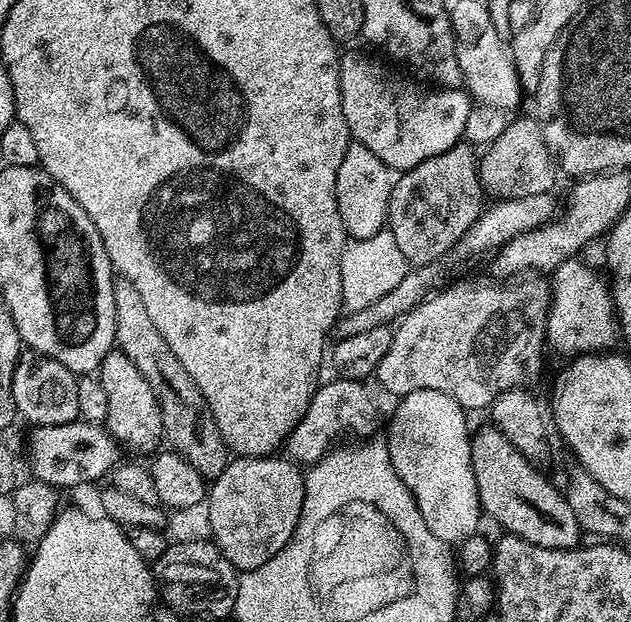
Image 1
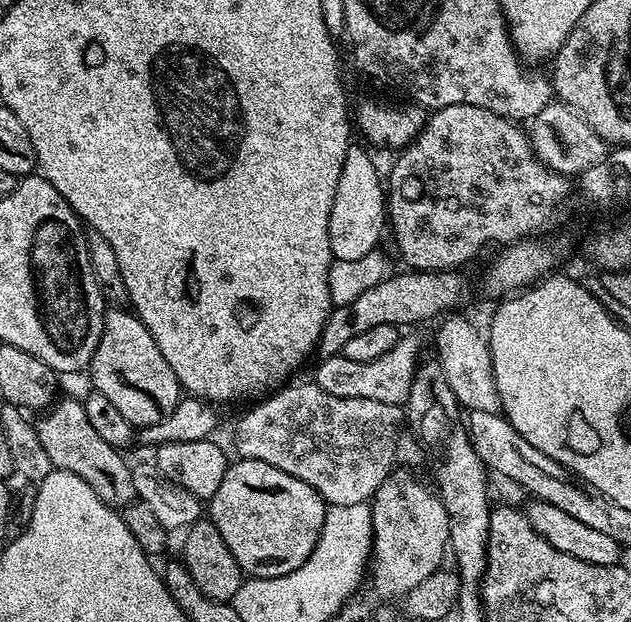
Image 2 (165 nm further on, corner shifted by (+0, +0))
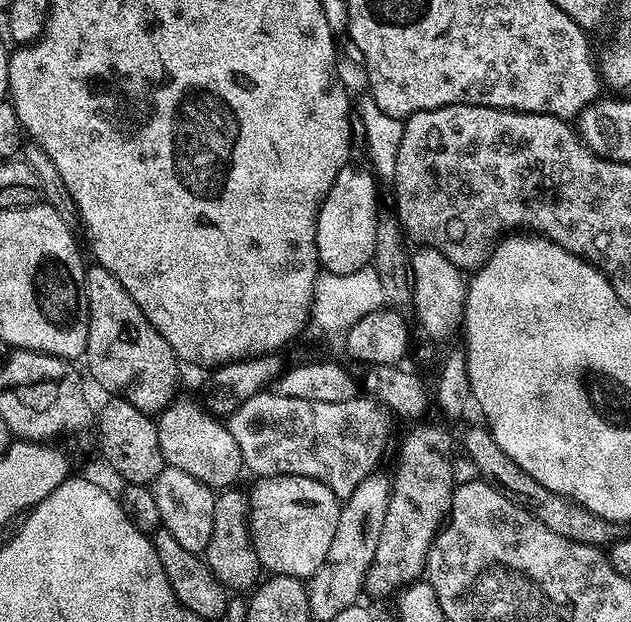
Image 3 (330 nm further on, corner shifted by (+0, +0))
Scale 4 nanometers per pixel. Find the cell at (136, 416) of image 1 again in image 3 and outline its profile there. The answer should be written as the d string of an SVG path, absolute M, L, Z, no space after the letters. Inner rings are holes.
M93 263L84 273L84 289L88 303L88 345L83 359L88 360L89 374L105 388L105 393L121 396L126 402L138 406L138 410L149 414L163 412L178 396L176 387L180 384L181 365L174 350L170 350L166 338L162 338L162 334L150 326L146 314L138 310L138 302L126 294L126 286L122 286L122 282L118 282L110 270Z

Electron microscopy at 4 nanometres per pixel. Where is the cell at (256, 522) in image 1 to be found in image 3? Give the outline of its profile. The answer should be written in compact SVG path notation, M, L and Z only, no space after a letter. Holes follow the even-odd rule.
M262 476L255 483L246 496L247 524L261 569L277 576L310 578L330 551L341 501L322 482L305 476Z

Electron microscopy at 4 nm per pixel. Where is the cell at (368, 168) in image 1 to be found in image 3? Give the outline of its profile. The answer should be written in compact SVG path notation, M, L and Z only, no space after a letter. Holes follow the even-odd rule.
M349 166L338 170L330 194L322 202L316 219L316 249L323 271L334 274L354 274L372 263L374 242L378 230L376 208L377 177L367 167Z

